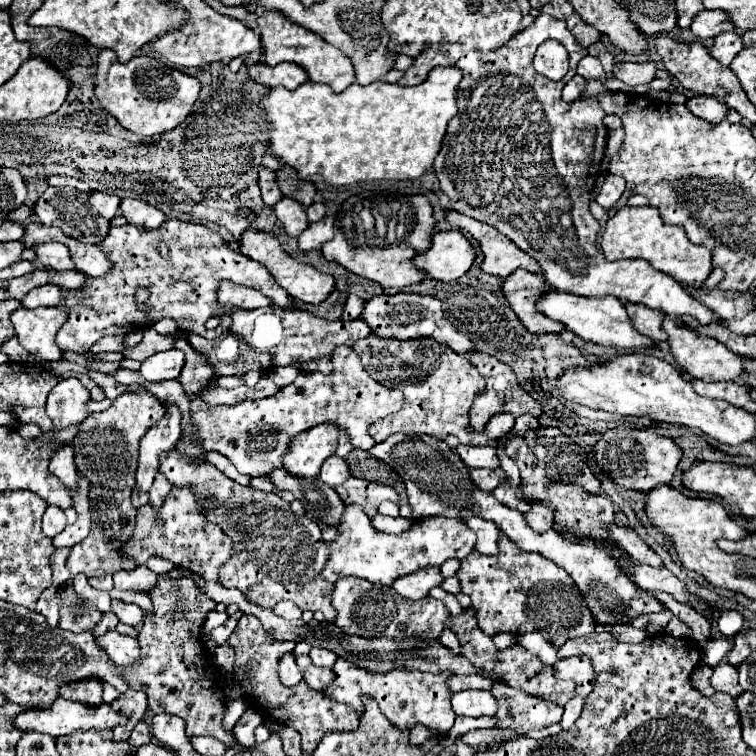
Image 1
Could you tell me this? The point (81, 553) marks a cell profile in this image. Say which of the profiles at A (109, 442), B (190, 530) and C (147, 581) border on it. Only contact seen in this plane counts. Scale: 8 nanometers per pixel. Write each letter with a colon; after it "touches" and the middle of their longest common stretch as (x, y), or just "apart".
A: touches (110, 487)
B: touches (128, 540)
C: touches (127, 569)

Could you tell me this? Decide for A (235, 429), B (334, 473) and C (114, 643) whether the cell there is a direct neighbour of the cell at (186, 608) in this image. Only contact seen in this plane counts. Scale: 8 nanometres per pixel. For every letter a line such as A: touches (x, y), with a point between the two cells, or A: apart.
A: apart
B: apart
C: touches (137, 658)

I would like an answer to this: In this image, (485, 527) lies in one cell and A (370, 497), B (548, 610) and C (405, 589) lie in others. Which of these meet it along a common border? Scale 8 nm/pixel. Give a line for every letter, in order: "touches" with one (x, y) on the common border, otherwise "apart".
A: apart
B: touches (490, 554)
C: apart

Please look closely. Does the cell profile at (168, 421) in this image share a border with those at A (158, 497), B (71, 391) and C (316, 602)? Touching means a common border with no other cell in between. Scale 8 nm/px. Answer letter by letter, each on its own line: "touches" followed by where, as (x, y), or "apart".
A: touches (153, 481)
B: apart
C: touches (164, 456)

